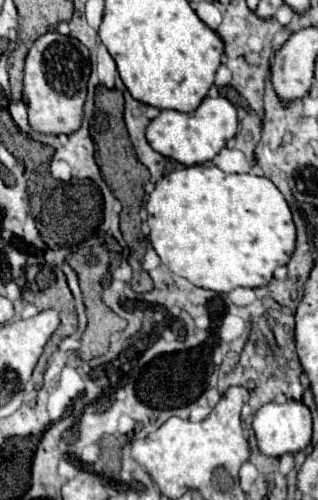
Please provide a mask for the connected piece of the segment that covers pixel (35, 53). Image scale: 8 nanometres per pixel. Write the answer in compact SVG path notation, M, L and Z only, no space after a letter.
M48 31L46 35L38 37L28 51L24 67L24 101L28 105L30 127L46 135L74 133L82 123L88 75L88 49L78 39L60 35L58 31Z

